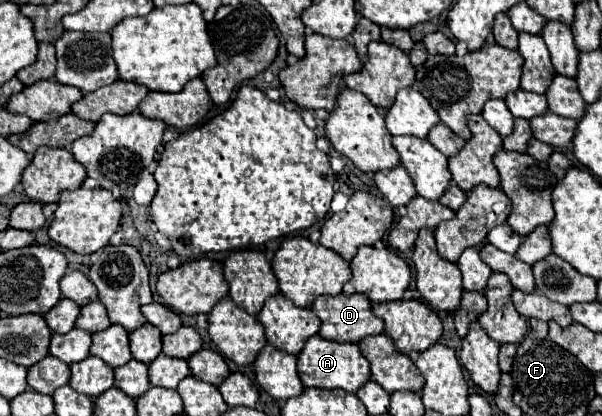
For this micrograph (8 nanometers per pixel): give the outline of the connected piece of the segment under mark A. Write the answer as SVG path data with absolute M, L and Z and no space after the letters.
M314 335L306 341L306 347L298 355L298 373L304 387L320 387L320 389L344 389L348 393L356 393L364 383L370 381L370 363L362 355L358 345L344 345L326 341L320 335Z

